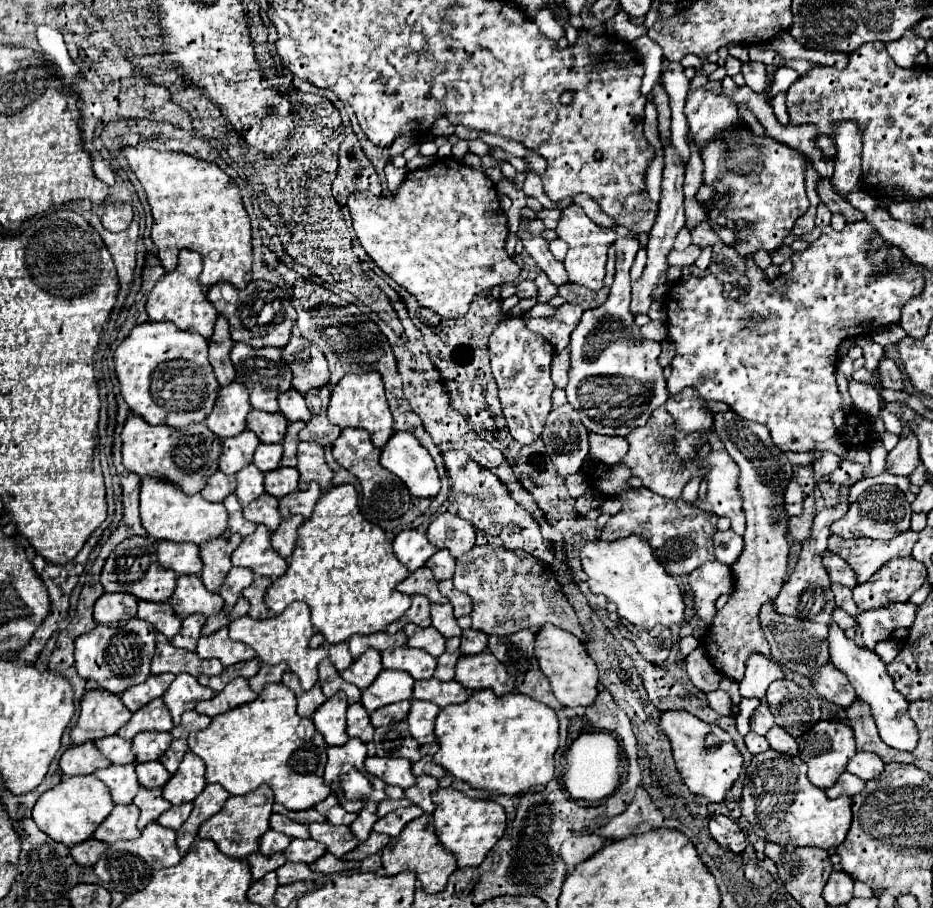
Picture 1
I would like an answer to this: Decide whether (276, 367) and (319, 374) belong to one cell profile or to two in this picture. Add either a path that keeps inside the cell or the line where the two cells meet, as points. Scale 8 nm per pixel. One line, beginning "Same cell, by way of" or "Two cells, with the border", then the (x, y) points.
Two cells, with the border (282, 349), (282, 358), (285, 358), (286, 364), (290, 366), (290, 368), (292, 369), (293, 389)

